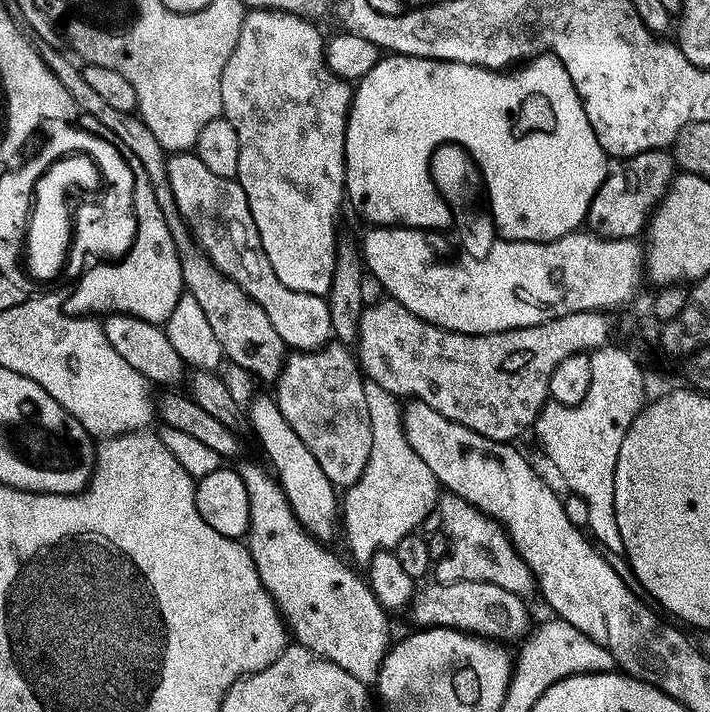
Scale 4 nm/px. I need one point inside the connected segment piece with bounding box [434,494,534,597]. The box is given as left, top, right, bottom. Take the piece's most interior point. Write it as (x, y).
(479, 549)

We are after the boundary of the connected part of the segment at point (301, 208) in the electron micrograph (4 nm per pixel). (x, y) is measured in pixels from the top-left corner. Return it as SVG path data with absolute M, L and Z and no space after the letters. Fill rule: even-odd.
M253 8L245 11L242 30L238 34L238 42L234 42L234 50L222 70L222 116L223 119L238 130L238 170L235 180L242 186L246 194L246 202L250 202L250 214L254 218L254 226L258 226L258 238L262 238L262 250L266 258L270 258L270 266L274 266L274 274L278 274L278 282L282 286L290 286L290 290L298 290L306 294L327 297L334 277L335 250L338 239L336 232L336 215L340 212L340 203L345 203L344 186L344 135L348 125L348 110L352 106L353 89L349 81L340 79L328 68L325 60L325 37L315 28L311 19L296 16L293 12L279 12L273 8Z

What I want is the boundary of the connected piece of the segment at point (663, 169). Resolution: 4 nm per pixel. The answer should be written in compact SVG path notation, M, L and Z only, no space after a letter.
M659 148L639 152L617 164L620 165L609 171L590 202L586 228L606 240L630 240L639 237L639 232L641 235L678 169L671 151Z

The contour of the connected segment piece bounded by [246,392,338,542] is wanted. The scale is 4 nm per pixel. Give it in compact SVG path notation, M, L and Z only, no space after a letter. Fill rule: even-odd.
M260 392L246 404L246 413L251 435L260 439L268 460L272 463L275 479L284 491L289 508L296 516L301 527L319 542L328 542L336 532L338 524L338 489L336 485L322 474L322 466L318 466L318 458L310 454L310 446L294 434L294 426L282 418L282 410L276 405L275 395Z

